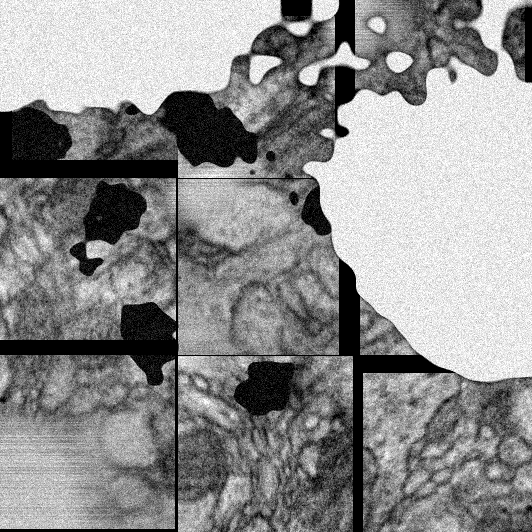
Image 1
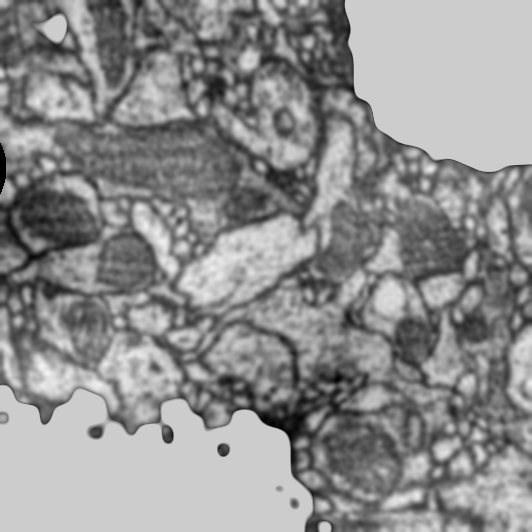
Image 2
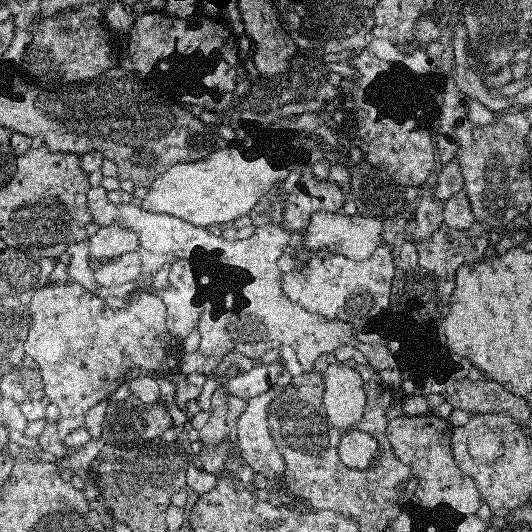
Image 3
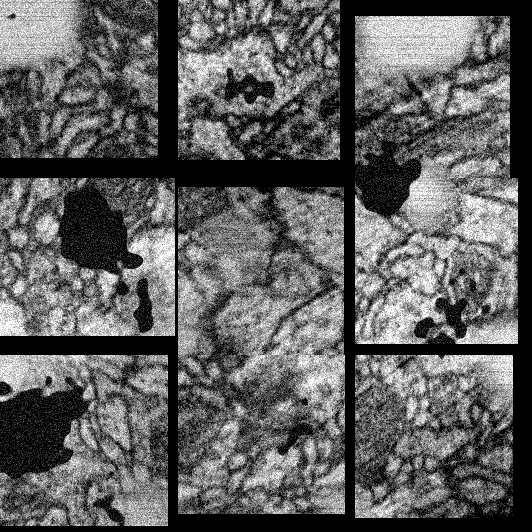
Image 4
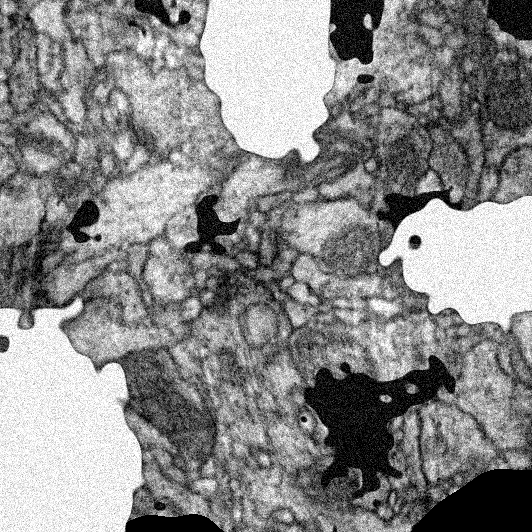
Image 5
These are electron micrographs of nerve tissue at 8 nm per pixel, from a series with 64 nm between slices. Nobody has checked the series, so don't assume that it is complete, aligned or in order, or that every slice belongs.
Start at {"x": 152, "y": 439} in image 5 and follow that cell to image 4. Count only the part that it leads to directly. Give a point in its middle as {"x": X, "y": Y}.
{"x": 443, "y": 445}

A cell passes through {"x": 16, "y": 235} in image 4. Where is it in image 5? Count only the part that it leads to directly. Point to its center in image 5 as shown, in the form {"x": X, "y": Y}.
{"x": 487, "y": 188}

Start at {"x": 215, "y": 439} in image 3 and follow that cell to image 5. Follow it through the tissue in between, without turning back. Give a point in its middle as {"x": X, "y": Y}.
{"x": 289, "y": 449}

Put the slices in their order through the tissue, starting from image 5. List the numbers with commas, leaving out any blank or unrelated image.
5, 4, 2, 1, 3

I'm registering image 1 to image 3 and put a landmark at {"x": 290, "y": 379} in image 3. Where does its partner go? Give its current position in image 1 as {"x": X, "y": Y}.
{"x": 191, "y": 413}

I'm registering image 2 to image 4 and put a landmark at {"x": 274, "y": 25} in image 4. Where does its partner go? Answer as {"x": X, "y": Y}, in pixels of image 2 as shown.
{"x": 256, "y": 65}

